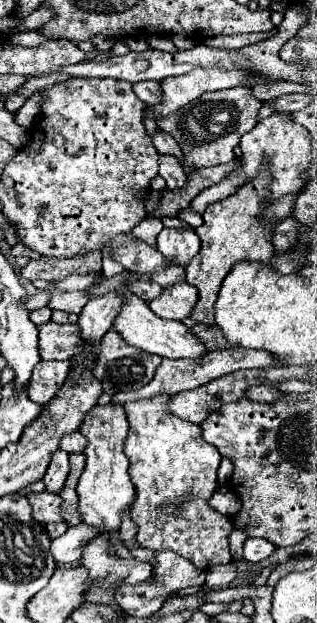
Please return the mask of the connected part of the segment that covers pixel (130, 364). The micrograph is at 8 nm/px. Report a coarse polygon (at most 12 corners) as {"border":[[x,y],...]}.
{"border":[[108,330],[94,376],[104,390],[138,390],[158,356]]}

